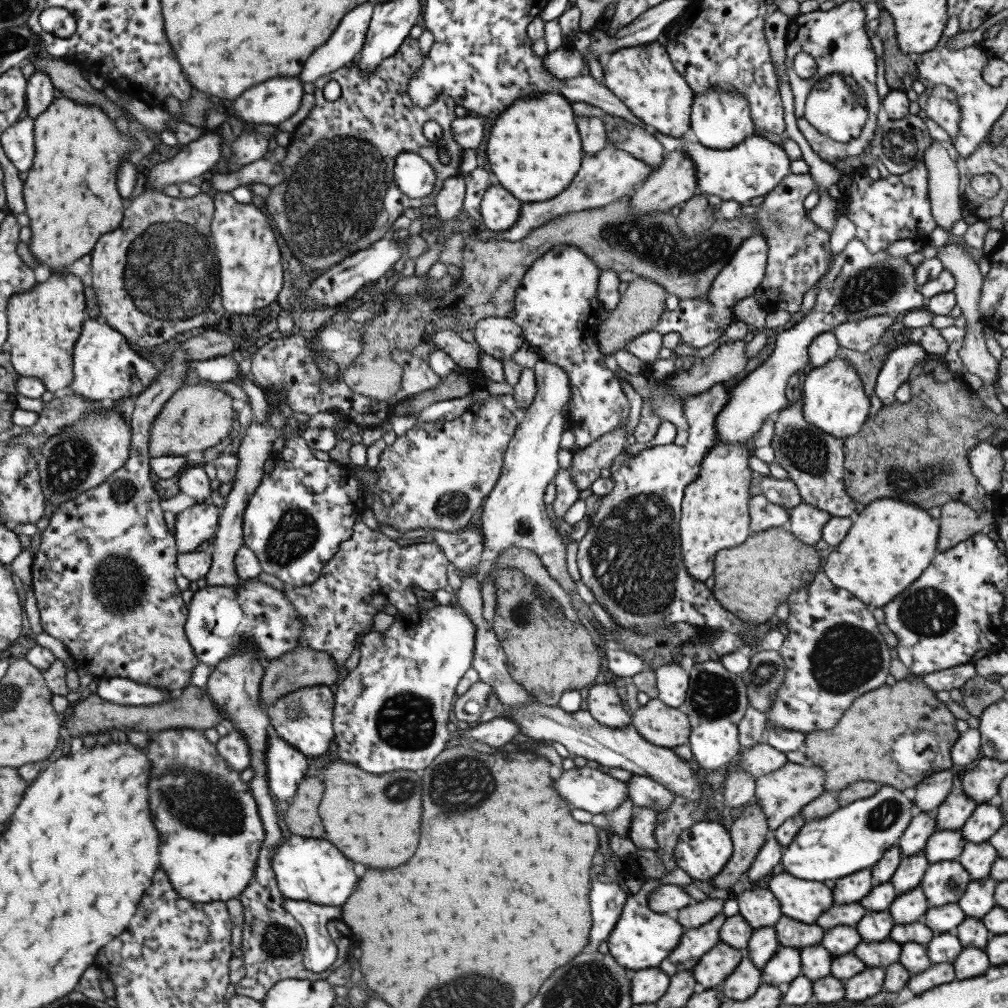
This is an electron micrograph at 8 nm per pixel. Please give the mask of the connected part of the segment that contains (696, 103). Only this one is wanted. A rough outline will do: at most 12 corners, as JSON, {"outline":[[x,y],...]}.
{"outline":[[696,94],[691,128],[704,147],[729,150],[755,135],[746,96]]}

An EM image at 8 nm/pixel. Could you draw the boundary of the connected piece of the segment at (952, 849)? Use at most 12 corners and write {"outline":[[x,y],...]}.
{"outline":[[938,829],[923,852],[929,864],[957,860],[965,841],[961,830]]}

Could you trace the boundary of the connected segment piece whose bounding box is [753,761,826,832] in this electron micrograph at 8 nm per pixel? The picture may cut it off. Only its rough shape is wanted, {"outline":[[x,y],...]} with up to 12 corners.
{"outline":[[788,761],[756,779],[773,832],[826,792],[822,768]]}

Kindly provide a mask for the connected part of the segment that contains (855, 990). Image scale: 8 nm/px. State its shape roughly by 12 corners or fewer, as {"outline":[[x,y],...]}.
{"outline":[[883,967],[844,980],[846,1002],[862,1003],[882,990]]}

